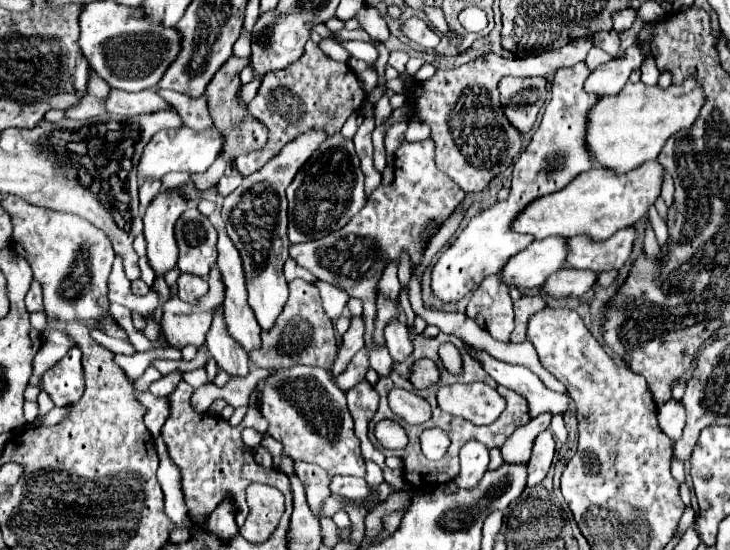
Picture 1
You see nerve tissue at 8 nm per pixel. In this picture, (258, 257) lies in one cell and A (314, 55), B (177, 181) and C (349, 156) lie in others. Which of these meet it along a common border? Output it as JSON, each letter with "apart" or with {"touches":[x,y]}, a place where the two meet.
{"A":{"touches":[285,144]},"B":"apart","C":{"touches":[289,185]}}

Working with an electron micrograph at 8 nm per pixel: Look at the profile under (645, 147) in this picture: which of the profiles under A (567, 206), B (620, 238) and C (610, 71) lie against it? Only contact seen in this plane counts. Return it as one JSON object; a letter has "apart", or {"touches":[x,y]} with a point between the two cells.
{"A":{"touches":[624,172]},"B":"apart","C":{"touches":[617,93]}}

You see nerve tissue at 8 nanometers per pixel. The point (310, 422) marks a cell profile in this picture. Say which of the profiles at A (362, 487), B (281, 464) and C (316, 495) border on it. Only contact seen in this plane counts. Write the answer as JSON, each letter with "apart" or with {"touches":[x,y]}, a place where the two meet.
{"A":{"touches":[348,475]},"B":{"touches":[288,456]},"C":{"touches":[315,464]}}

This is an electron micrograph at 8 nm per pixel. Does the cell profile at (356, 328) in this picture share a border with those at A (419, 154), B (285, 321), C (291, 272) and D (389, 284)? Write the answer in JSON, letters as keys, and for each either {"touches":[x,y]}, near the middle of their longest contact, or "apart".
{"A":{"touches":[364,331]},"B":{"touches":[334,360]},"C":"apart","D":"apart"}

